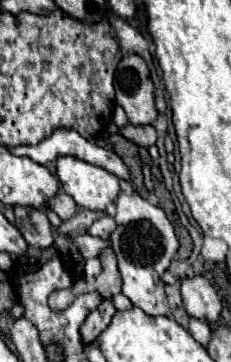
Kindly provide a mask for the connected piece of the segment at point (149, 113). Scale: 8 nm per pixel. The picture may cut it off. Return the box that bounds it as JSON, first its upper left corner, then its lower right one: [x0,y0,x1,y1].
[114,55,158,125]

